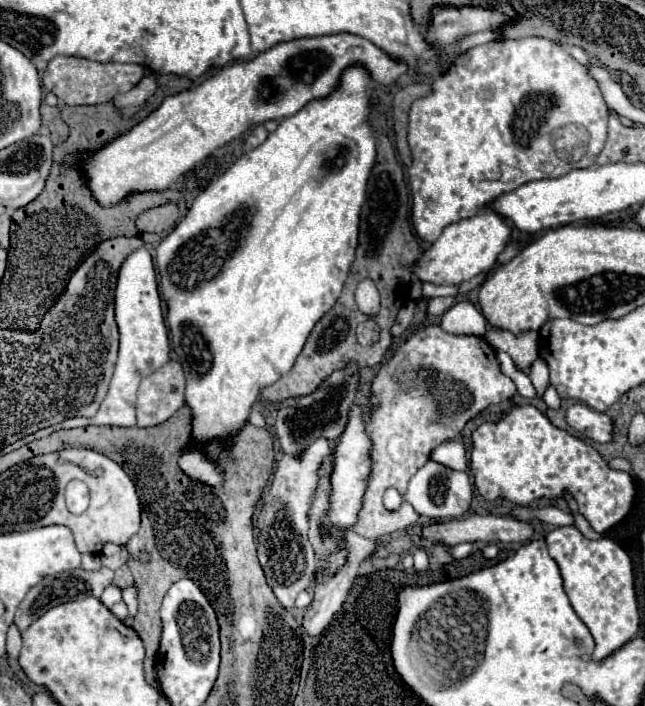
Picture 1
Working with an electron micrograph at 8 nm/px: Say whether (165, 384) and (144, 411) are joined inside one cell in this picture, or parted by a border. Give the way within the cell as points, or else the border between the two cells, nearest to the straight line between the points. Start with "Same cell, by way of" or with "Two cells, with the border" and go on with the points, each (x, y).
Same cell, by way of (162, 402)

